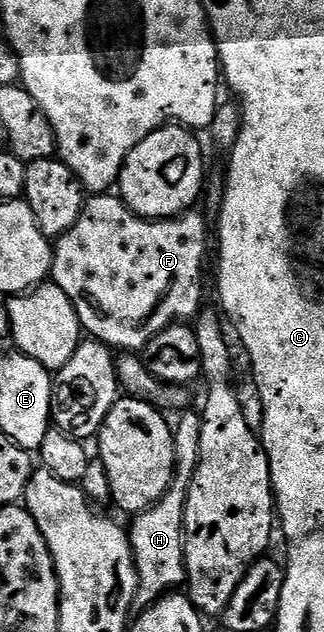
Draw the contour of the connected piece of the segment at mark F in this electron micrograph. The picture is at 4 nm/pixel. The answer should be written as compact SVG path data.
M92 194L84 201L84 209L78 218L78 222L74 222L74 226L70 226L70 230L66 230L66 234L55 237L54 247L52 250L52 271L51 279L57 286L66 293L70 298L73 308L76 309L78 318L80 319L81 329L89 337L103 340L105 344L113 349L123 350L128 354L136 354L145 349L147 344L154 339L156 335L162 332L166 327L180 322L188 322L200 315L204 300L204 259L208 256L208 224L202 217L196 213L196 210L189 210L179 218L169 218L166 220L145 220L143 216L137 216L136 213L128 209L128 205L120 199L116 194Z

